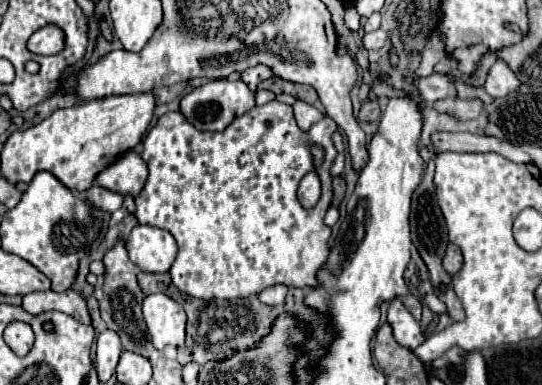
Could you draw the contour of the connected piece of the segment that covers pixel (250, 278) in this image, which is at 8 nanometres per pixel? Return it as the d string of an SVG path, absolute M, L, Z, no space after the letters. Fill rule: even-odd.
M276 100L254 106L246 114L234 118L222 132L196 130L180 112L168 112L158 118L144 140L142 160L148 166L148 180L136 196L134 216L140 224L168 230L176 238L178 256L170 268L170 276L180 292L202 300L232 300L260 294L260 290L274 284L284 284L288 288L320 286L316 274L330 256L328 240L332 230L324 224L324 214L334 194L330 166L336 158L336 148L332 146L332 132L336 128L336 122L324 116L310 132L302 132L292 116L292 106ZM310 142L320 144L326 158L318 168L322 196L314 208L306 210L298 202L296 190L302 176L314 168L308 148Z

